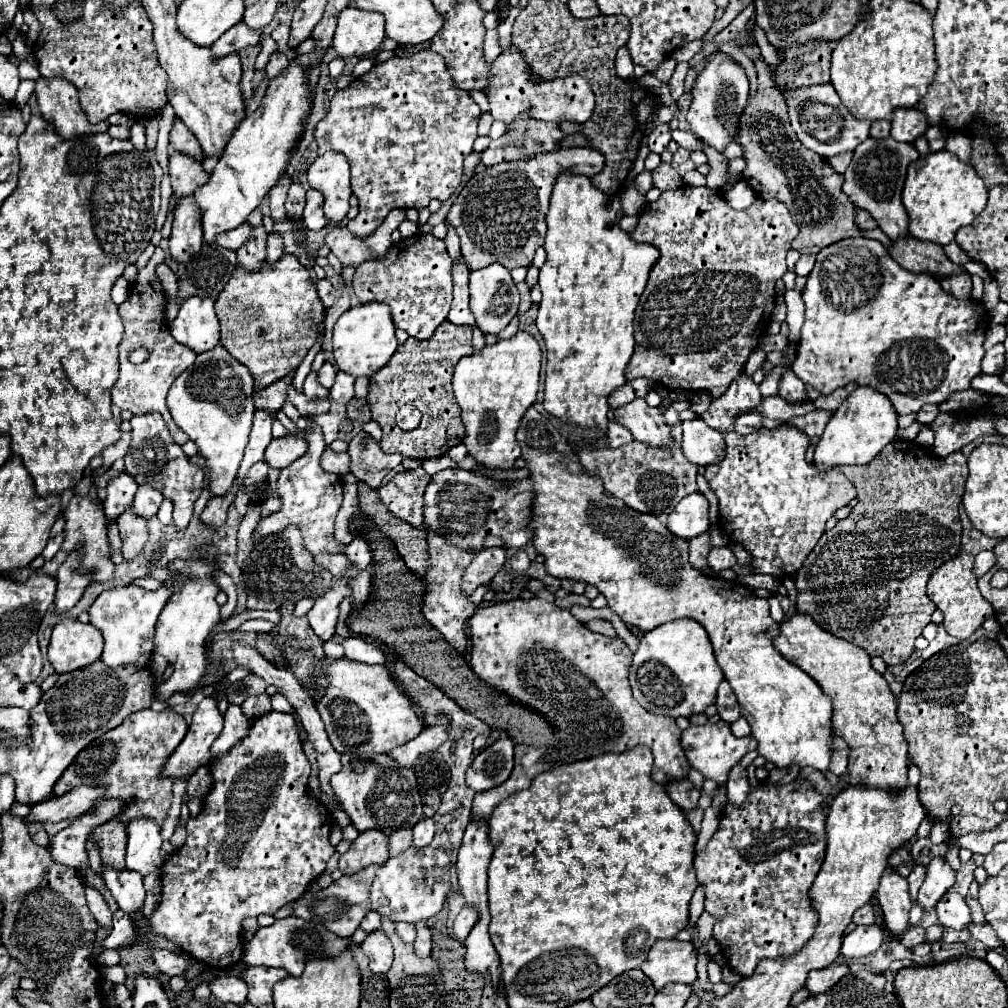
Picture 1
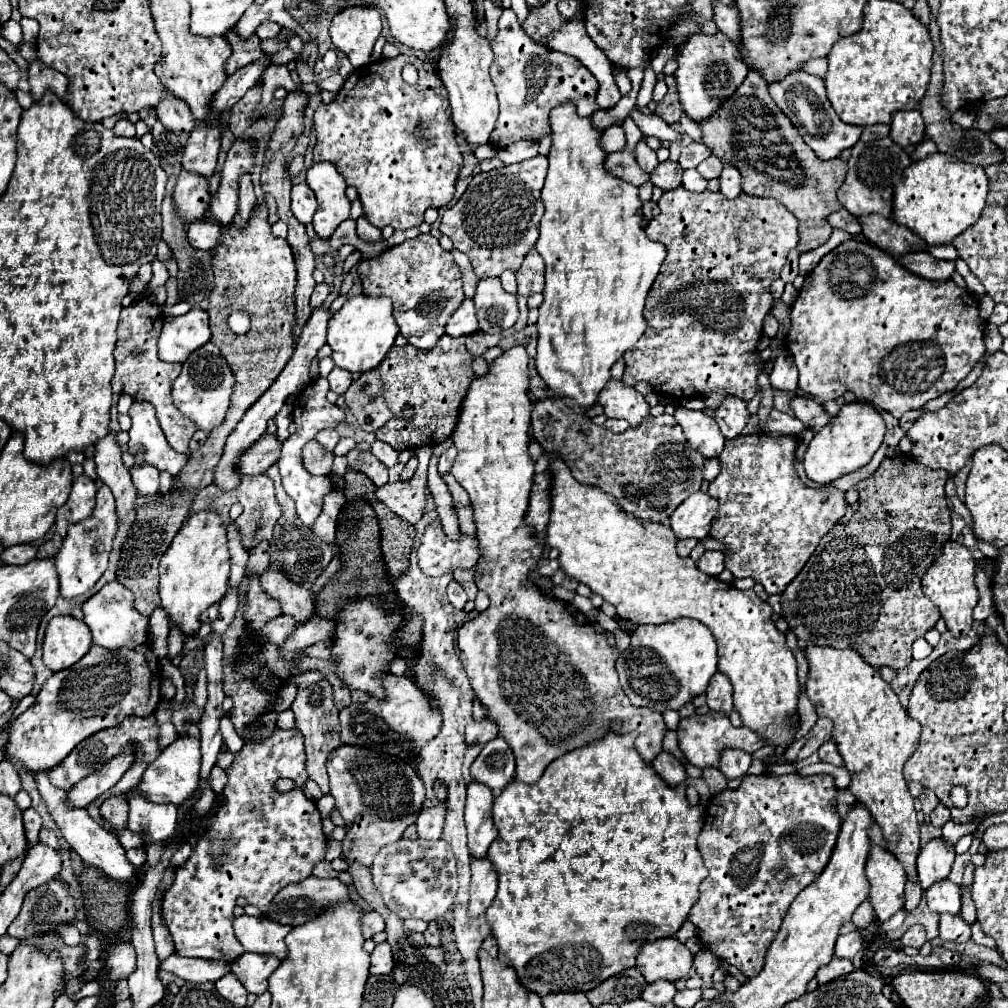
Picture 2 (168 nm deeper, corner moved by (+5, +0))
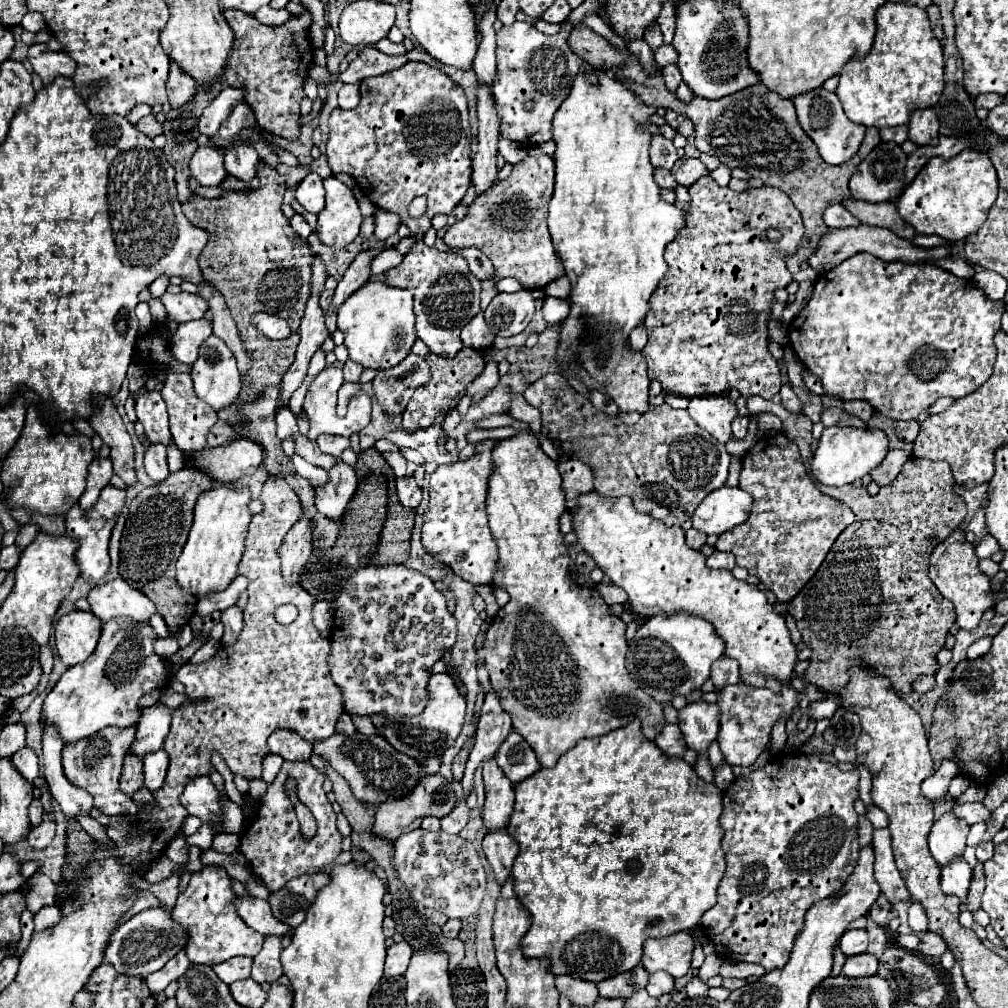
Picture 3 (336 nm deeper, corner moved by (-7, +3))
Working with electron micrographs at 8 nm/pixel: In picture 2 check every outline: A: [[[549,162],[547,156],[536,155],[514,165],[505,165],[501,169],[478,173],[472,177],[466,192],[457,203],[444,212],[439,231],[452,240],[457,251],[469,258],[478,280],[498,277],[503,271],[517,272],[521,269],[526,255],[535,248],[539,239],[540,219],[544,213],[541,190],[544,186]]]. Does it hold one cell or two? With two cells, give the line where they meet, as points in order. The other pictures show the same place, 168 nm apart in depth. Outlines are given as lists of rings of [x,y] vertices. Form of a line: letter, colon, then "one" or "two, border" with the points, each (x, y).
A: one

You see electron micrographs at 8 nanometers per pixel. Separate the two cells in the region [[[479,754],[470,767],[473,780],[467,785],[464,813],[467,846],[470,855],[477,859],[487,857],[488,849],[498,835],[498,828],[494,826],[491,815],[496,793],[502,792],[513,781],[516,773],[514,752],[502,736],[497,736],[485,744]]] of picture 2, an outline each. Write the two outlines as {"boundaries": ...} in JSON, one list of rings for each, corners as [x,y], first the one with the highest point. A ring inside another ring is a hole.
{"boundaries":[[[[502,736],[485,744],[470,767],[473,780],[499,793],[513,781],[516,773],[514,752]]],[[[472,780],[467,785],[464,813],[467,846],[470,855],[477,859],[487,857],[488,849],[498,835],[491,815],[495,796],[492,789],[479,781]]]]}

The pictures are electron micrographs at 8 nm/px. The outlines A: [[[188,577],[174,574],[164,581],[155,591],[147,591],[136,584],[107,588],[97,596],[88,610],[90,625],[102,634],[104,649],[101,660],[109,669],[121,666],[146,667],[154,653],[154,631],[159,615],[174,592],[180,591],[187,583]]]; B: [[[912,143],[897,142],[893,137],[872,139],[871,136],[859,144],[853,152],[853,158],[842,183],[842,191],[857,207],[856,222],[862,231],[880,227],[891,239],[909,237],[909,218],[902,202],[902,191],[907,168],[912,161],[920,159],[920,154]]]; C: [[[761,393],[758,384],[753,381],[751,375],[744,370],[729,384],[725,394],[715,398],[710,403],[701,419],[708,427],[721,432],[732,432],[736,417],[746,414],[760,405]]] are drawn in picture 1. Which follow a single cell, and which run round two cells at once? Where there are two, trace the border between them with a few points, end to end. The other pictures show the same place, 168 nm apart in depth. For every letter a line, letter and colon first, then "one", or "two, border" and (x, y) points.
A: one
B: two, border (857, 208), (864, 208), (878, 225)
C: one

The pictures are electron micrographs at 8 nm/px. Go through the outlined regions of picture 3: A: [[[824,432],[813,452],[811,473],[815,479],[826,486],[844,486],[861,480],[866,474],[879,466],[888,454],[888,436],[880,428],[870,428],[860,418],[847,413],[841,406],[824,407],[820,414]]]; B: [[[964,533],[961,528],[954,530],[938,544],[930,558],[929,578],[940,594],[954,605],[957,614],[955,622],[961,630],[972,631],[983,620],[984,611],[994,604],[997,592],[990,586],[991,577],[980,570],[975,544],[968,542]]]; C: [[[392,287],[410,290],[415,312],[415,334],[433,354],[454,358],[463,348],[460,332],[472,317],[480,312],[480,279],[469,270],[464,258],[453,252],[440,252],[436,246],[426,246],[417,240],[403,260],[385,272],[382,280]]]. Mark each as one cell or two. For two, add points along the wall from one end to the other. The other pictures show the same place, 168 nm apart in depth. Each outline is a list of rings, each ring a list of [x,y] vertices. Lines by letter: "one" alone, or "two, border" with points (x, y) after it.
A: two, border (865, 425), (855, 426), (846, 424), (844, 426), (832, 425), (826, 427)
B: one
C: one

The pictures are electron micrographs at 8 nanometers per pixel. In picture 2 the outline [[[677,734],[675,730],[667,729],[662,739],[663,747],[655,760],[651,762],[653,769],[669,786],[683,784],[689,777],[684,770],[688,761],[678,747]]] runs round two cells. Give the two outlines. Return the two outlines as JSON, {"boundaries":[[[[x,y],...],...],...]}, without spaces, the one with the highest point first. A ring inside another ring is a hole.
{"boundaries":[[[[667,729],[664,735],[665,737],[662,739],[662,749],[668,751],[668,753],[672,753],[672,755],[682,763],[682,765],[685,765],[688,761],[686,761],[686,758],[683,755],[684,753],[682,753],[678,747],[677,734],[678,733],[676,733],[675,730]]],[[[662,748],[655,760],[652,760],[651,766],[669,786],[683,784],[684,780],[689,777],[684,770],[685,765],[682,765],[672,753],[668,753]]]]}

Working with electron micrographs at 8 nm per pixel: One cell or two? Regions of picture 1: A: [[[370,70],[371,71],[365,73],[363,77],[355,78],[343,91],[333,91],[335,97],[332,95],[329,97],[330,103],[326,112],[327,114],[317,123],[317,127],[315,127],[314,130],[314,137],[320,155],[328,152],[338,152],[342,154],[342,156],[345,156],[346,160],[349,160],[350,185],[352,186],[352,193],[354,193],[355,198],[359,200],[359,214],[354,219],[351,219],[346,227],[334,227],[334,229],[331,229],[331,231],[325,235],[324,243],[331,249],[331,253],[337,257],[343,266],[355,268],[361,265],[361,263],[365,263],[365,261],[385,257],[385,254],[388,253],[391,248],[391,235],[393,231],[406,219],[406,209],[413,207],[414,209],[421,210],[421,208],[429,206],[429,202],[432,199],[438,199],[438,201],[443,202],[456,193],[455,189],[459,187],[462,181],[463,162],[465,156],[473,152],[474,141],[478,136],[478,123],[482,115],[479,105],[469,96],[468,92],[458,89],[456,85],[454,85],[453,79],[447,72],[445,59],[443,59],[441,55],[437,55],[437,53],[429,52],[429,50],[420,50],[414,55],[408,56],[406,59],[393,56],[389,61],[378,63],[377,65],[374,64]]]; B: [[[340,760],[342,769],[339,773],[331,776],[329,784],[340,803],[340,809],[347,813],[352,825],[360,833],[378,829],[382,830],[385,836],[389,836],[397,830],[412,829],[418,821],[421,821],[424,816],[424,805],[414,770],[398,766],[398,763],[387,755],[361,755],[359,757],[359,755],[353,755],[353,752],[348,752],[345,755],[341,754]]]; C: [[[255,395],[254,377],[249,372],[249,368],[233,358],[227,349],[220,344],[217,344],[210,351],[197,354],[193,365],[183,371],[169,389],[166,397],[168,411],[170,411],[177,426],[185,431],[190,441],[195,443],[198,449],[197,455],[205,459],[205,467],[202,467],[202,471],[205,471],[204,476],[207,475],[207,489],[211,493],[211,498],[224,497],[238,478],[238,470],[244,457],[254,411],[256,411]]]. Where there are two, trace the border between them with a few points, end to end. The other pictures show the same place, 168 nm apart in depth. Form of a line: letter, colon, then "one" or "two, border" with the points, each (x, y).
A: two, border (405, 209), (393, 208), (375, 230), (365, 238), (353, 234), (345, 227)
B: one
C: one

